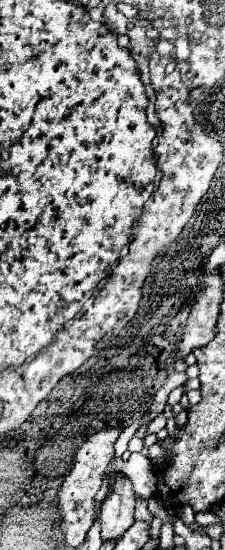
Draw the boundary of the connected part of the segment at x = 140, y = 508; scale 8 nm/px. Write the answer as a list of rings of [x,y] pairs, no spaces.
[[[141,496],[137,498],[137,504],[135,504],[135,520],[145,520],[145,522],[153,520],[153,514],[147,510],[147,500],[143,500]]]

